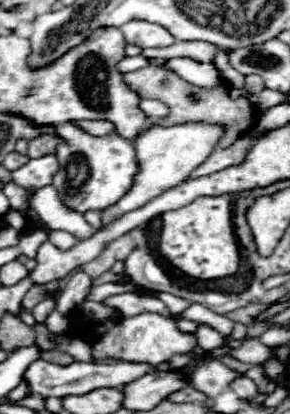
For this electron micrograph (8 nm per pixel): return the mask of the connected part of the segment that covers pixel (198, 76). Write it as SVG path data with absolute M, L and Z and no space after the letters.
M170 58L162 64L162 68L178 74L182 80L194 84L194 86L204 86L204 88L214 88L220 86L224 76L222 72L210 62L198 62L194 58Z

